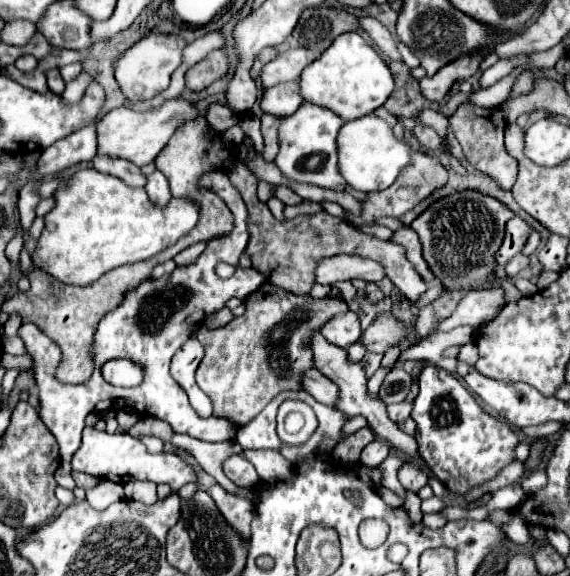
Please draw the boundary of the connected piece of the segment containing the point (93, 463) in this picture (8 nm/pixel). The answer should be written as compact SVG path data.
M85 427L83 429L83 443L77 449L73 461L71 461L75 471L81 473L89 473L95 477L103 477L115 483L125 485L127 481L133 479L149 479L155 483L167 483L173 491L181 489L185 483L197 481L197 473L195 469L179 455L173 453L149 453L145 449L145 445L137 439L131 437L129 433L105 433L105 431L97 431L95 427Z

